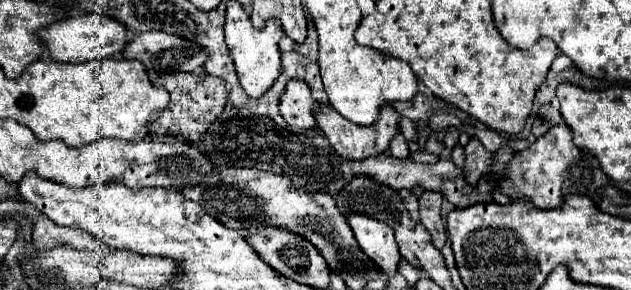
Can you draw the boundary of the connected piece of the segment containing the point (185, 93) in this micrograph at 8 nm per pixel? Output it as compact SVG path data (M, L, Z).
M171 73L171 75L161 75L155 81L159 87L165 87L171 95L169 105L161 111L161 117L153 121L149 129L149 137L155 141L165 141L165 143L187 143L187 141L197 141L201 133L207 131L209 123L221 115L225 103L227 103L227 87L225 81L213 75L195 75L195 73Z

